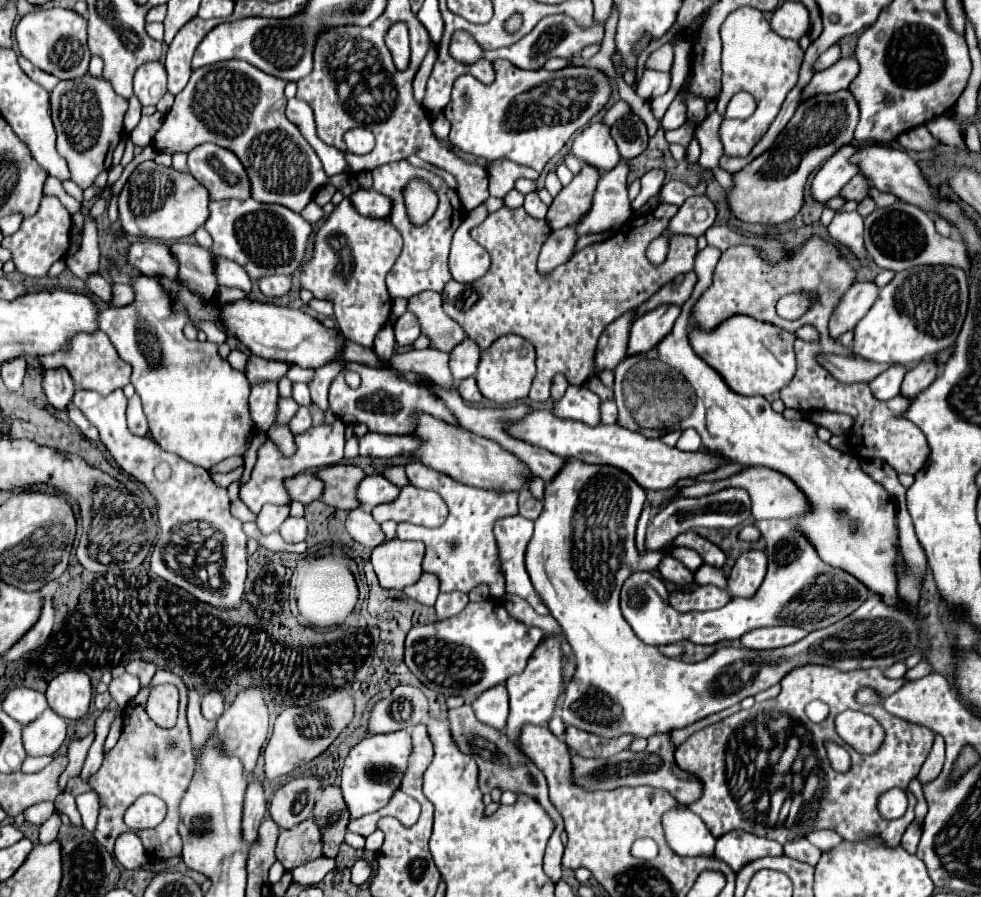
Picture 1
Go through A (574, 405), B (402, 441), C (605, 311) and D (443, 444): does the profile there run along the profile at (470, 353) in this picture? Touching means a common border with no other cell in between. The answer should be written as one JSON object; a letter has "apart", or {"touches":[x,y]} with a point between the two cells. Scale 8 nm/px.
{"A":"apart","B":"apart","C":{"touches":[475,341]},"D":"apart"}

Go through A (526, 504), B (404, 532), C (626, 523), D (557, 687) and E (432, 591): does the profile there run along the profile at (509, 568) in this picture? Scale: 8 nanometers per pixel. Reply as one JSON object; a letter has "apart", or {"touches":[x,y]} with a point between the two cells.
{"A":{"touches":[526,518]},"B":{"touches":[498,551]},"C":{"touches":[528,573]},"D":{"touches":[527,603]},"E":"apart"}

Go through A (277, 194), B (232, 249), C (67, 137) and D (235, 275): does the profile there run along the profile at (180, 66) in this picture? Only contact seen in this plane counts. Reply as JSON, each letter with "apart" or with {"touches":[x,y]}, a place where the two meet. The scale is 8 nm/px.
{"A":{"touches":[186,83]},"B":"apart","C":"apart","D":"apart"}

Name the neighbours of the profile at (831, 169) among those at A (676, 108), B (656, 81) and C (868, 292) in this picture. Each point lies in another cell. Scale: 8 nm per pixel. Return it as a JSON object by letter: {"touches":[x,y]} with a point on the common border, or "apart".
{"A":"apart","B":"apart","C":"apart"}

